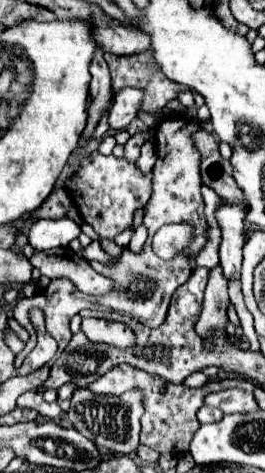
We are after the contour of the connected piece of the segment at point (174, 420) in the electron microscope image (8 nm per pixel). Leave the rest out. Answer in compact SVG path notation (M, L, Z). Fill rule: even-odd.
M119 365L115 369L107 371L97 381L93 381L89 385L89 389L93 393L109 393L109 395L121 395L125 391L139 389L143 393L143 407L145 407L145 413L141 417L141 443L155 449L157 453L171 453L173 451L173 455L179 457L189 451L187 445L189 445L195 429L199 429L199 425L201 425L197 421L195 413L201 409L205 395L225 389L225 383L223 381L209 381L199 389L189 389L183 383L171 385L171 383L163 381L161 377L151 377L149 373L143 373L139 369L131 369L129 365Z

